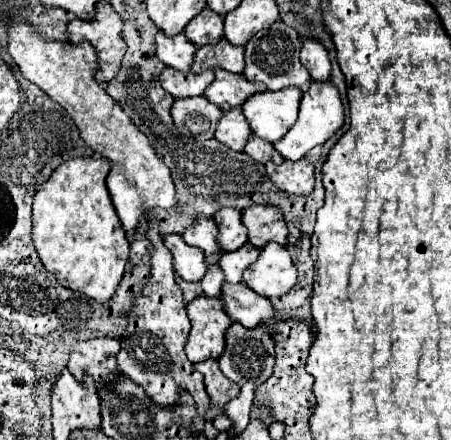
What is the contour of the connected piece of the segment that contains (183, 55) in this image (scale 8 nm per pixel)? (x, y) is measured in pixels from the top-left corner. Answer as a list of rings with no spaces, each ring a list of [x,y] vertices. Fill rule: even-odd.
[[[162,30],[156,34],[156,56],[180,72],[190,72],[196,50],[198,48],[184,34],[166,36]]]

